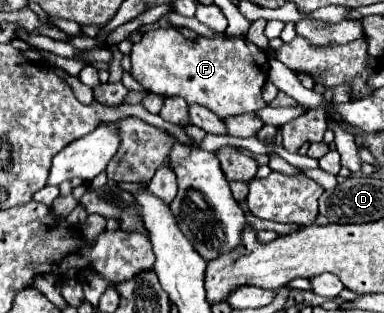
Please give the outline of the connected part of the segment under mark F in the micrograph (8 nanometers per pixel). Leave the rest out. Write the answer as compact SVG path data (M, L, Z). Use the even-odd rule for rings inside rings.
M158 28L152 32L146 32L140 42L132 48L132 76L138 84L142 84L148 92L158 96L180 96L188 104L200 104L208 110L212 110L222 120L230 116L240 116L246 112L256 112L266 106L262 100L262 86L268 80L268 58L266 54L250 44L246 38L230 38L226 34L220 34L218 38L198 38L198 42L186 40L176 28Z

